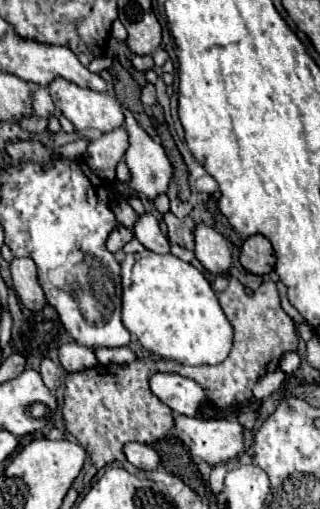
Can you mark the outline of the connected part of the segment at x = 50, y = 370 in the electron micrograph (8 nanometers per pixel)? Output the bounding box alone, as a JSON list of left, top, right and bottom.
[40,358,60,390]

